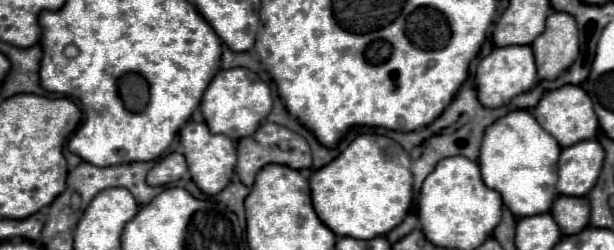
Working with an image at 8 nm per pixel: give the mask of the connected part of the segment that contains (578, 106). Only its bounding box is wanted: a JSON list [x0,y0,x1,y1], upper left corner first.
[530,85,598,147]

